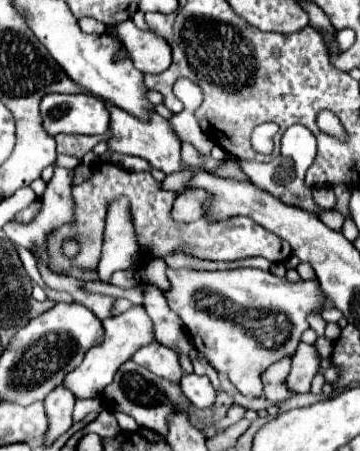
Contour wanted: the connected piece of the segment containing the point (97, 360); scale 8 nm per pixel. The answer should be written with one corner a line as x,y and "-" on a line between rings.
134,307
122,315
110,317
104,323
104,341
102,345
94,345
92,349
88,349
88,353
84,355
84,361
66,375
64,379
64,387
70,389
74,393
76,399
94,399
102,393
102,389
112,383
116,371
120,369
122,363
126,363
142,345
148,345
154,341
154,327
150,317
146,315
144,307

